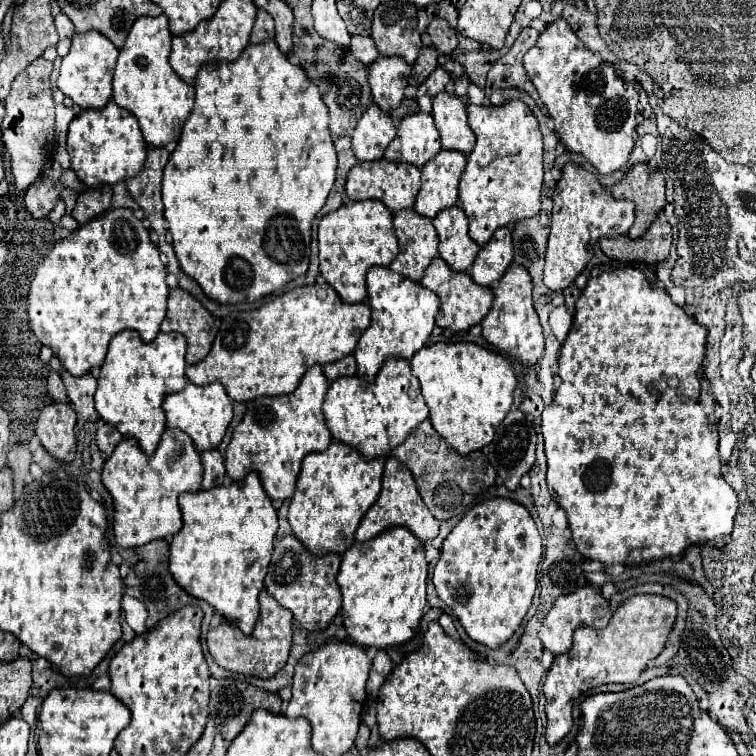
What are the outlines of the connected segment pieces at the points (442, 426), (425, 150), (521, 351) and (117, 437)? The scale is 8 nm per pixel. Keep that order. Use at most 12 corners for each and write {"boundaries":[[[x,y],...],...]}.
{"boundaries":[[[430,344],[410,368],[456,454],[492,442],[518,384],[504,356]],[[432,116],[400,122],[386,148],[388,162],[422,168],[440,150]],[[510,266],[480,324],[524,368],[544,352],[532,278]],[[102,424],[96,432],[98,450],[110,456],[122,434]]]}

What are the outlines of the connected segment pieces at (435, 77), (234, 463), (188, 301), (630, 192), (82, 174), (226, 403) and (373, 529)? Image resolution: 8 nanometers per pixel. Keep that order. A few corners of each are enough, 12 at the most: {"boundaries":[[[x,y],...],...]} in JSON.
{"boundaries":[[[436,68],[424,82],[428,96],[434,98],[450,82],[450,74]],[[312,366],[284,396],[248,402],[224,454],[230,480],[258,472],[290,500],[306,454],[332,436],[328,380]],[[174,288],[162,332],[188,340],[186,364],[198,364],[216,336],[212,314]],[[634,164],[610,192],[636,204],[640,238],[666,204],[662,174]],[[112,100],[70,122],[70,168],[86,188],[134,178],[136,118]],[[222,384],[168,394],[166,426],[198,452],[218,448],[232,420]],[[388,456],[380,498],[356,530],[368,542],[392,526],[418,540],[440,522],[422,502],[410,470]]]}

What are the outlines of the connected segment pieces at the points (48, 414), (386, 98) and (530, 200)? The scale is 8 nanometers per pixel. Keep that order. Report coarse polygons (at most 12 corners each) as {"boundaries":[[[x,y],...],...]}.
{"boundaries":[[[48,404],[36,434],[50,456],[72,462],[76,412]],[[380,56],[368,66],[374,102],[398,108],[410,66]],[[520,100],[468,104],[470,238],[540,212],[542,134]]]}

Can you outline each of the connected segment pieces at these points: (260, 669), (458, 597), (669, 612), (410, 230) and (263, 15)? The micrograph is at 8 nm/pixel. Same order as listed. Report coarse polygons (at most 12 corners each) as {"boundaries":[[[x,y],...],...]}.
{"boundaries":[[[266,590],[252,636],[222,622],[208,652],[224,670],[272,678],[288,660],[292,614]],[[512,500],[454,526],[434,586],[498,648],[536,592],[542,540]],[[640,594],[604,630],[582,626],[544,682],[548,744],[572,704],[638,680],[676,622],[674,600]],[[394,214],[400,252],[390,270],[420,282],[438,256],[430,218]],[[258,12],[250,42],[274,40],[274,20]]]}

